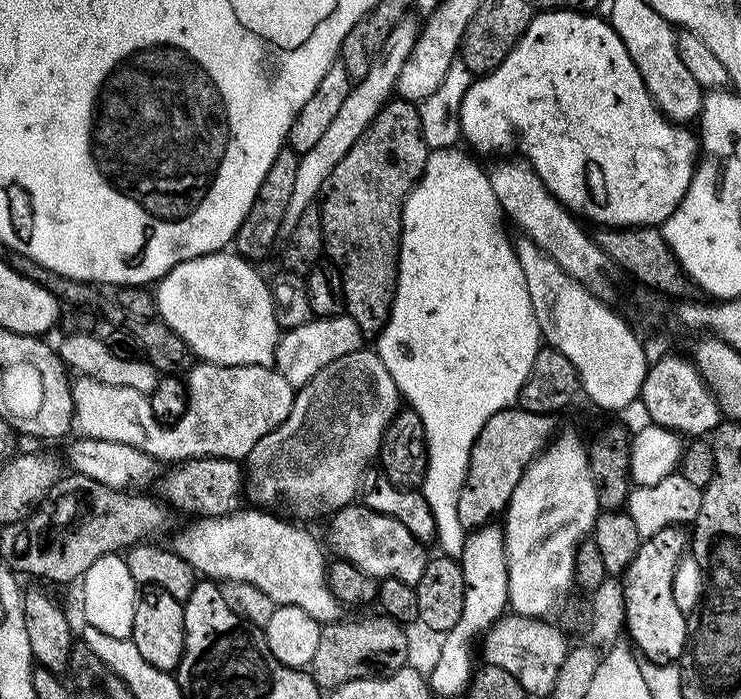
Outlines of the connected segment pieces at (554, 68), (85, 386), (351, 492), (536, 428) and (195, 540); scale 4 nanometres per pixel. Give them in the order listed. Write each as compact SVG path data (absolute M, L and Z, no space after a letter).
M567 10L537 11L532 17L526 34L522 34L522 38L514 46L514 50L510 50L510 54L506 54L504 61L492 72L473 79L469 89L466 90L465 97L462 98L460 110L460 135L463 143L468 143L467 147L473 153L511 153L508 151L515 146L516 135L520 135L520 148L524 151L522 153L523 159L531 164L534 171L537 172L538 178L548 187L550 194L560 200L561 204L577 217L583 218L585 221L593 220L593 225L606 228L660 226L670 218L670 214L674 214L674 210L682 202L682 198L692 181L692 176L696 172L698 153L702 148L697 133L693 129L691 132L688 128L691 127L669 120L660 111L660 107L653 102L652 96L642 82L642 74L638 74L622 38L618 38L618 34L612 29L612 25L607 19L599 20L596 14Z
M89 376L73 379L71 385L74 426L76 430L80 430L81 437L129 444L131 440L144 440L148 432L162 426L145 393L122 386L106 386Z
M362 346L356 352L342 354L342 358L338 358L334 362L330 362L330 366L318 370L318 374L314 374L314 378L310 378L308 382L298 388L298 391L292 397L290 414L286 414L286 422L282 422L274 430L270 430L270 434L266 434L266 438L260 438L258 446L254 446L254 450L250 450L250 454L246 457L247 499L258 506L284 503L286 507L293 508L300 516L314 516L324 508L329 508L329 510L345 508L346 505L357 499L364 473L373 467L374 461L379 457L382 438L386 434L390 422L396 417L396 413L401 411L401 408L402 395L394 382L394 378L390 378L390 370L386 370L379 352L371 347Z
M513 406L503 408L482 426L474 446L470 450L468 473L464 479L458 500L454 504L456 520L464 530L483 528L491 524L505 511L511 500L514 488L527 466L553 439L551 415L543 412L527 412L524 408Z
M244 506L229 516L193 519L193 524L186 525L170 541L170 547L201 577L217 582L250 582L262 594L270 594L278 606L289 604L306 610L321 626L335 624L341 619L342 605L328 585L326 559L319 542L306 529L287 524L268 512Z

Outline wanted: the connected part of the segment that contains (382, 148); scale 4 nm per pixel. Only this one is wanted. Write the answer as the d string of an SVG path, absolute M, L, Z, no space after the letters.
M392 98L376 115L374 122L350 146L346 158L330 170L324 190L318 197L318 207L322 218L324 251L331 267L340 271L344 291L344 312L354 322L358 322L365 337L375 337L386 326L392 313L392 303L396 297L396 273L400 271L400 231L404 200L412 192L412 187L424 173L430 149L422 132L422 118L419 107L411 100Z

